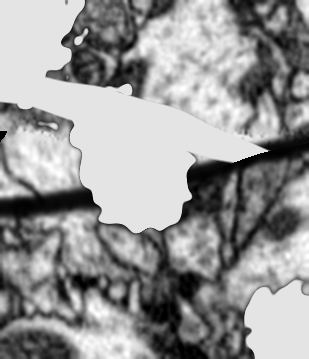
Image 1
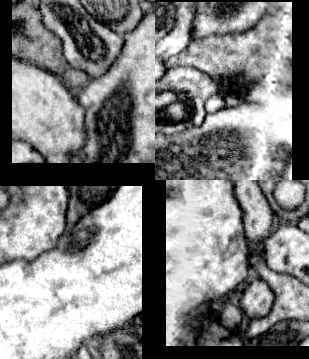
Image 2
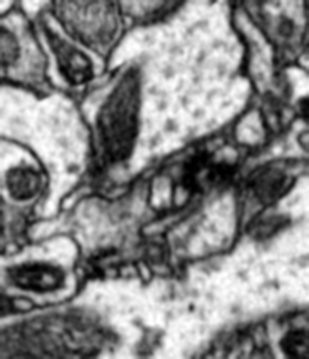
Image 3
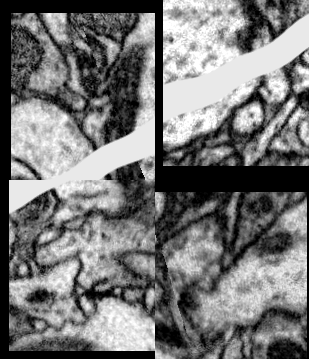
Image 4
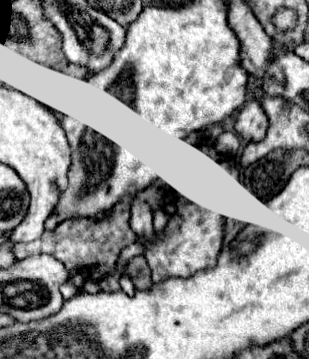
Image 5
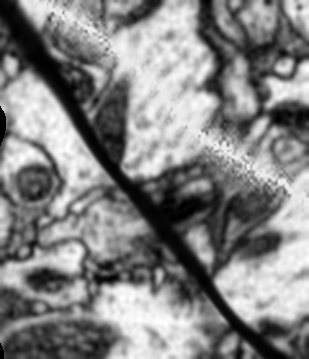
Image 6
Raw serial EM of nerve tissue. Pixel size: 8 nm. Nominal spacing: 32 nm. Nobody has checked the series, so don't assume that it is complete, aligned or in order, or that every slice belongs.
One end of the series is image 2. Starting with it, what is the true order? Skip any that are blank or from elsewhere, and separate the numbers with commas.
2, 5, 3, 6, 4, 1

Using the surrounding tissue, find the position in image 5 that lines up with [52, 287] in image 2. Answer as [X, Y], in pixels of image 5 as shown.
[211, 300]

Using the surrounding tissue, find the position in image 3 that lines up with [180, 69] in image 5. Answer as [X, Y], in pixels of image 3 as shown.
[182, 76]

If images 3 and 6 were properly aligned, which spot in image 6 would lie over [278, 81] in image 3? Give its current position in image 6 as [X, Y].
[249, 89]

